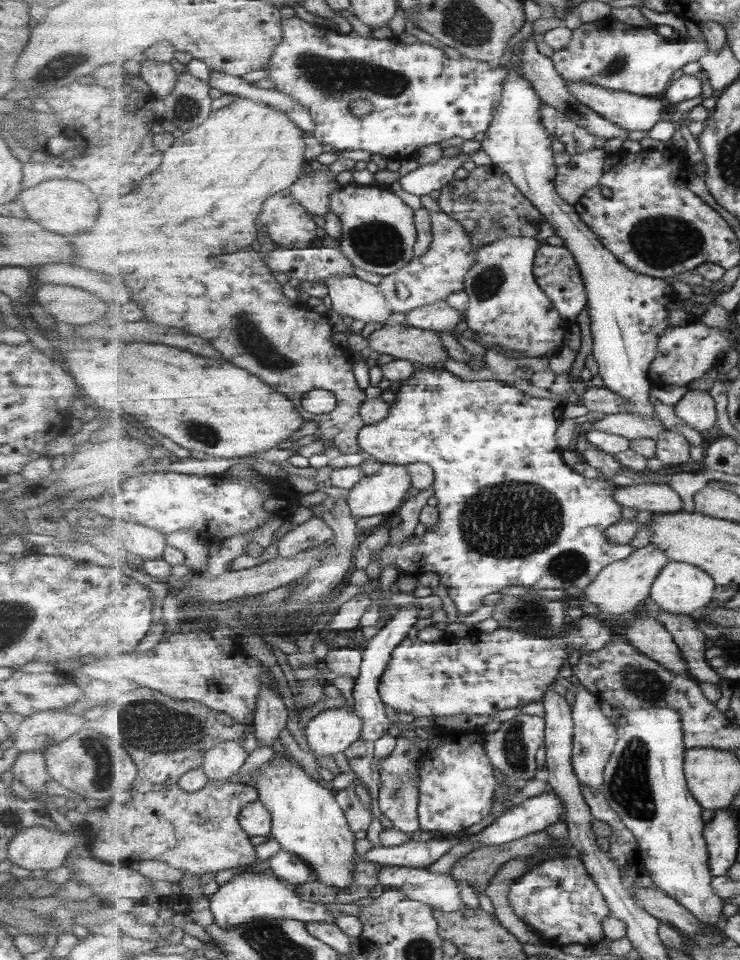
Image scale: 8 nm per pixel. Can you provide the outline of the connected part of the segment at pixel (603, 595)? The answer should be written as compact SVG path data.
M653 544L641 547L627 560L621 560L605 568L600 576L584 590L586 600L595 604L600 614L605 614L606 617L624 617L628 612L634 613L650 598L653 584L671 562L671 558Z

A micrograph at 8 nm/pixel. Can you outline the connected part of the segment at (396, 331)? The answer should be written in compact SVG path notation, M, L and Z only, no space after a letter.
M405 324L388 325L383 329L372 332L367 340L369 342L368 348L371 350L381 354L389 354L396 359L419 362L429 366L434 362L444 362L450 359L450 354L439 333L431 330L422 330L421 328L413 328Z

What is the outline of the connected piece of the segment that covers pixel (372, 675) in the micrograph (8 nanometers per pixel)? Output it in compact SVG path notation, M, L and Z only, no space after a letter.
M417 604L403 605L395 617L389 619L374 637L364 643L361 674L357 680L354 680L355 684L352 691L354 711L364 721L364 730L361 733L363 740L375 743L376 740L387 734L387 730L391 726L391 720L389 720L387 710L385 710L386 704L381 698L378 686L381 684L383 674L387 671L389 662L391 662L392 652L404 641L405 637L414 634L413 626L419 622L419 610L421 608Z

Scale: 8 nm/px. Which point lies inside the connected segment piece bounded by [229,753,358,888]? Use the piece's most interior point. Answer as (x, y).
(307, 820)

